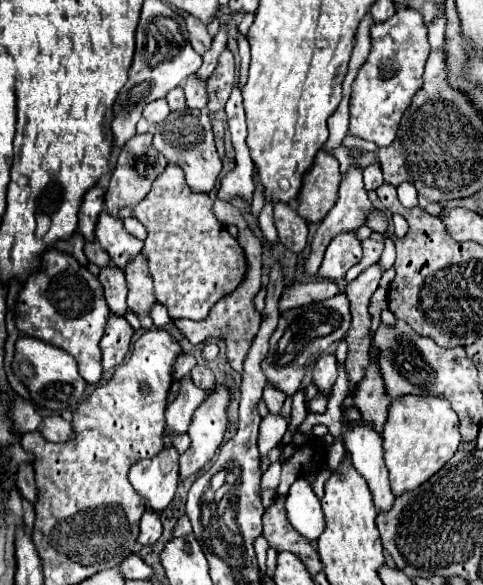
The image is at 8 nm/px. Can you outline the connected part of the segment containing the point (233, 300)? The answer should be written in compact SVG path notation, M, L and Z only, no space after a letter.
M221 200L215 201L213 205L213 212L216 218L224 224L226 227L235 225L240 232L238 232L238 240L240 240L240 246L246 254L246 260L248 260L248 272L240 284L240 288L236 288L232 294L224 296L212 310L210 314L204 318L204 320L198 320L198 322L192 322L192 320L172 320L172 324L190 340L190 344L202 344L206 342L210 336L220 336L226 344L228 344L228 362L230 366L236 370L236 372L242 372L242 364L244 364L244 358L252 346L252 340L258 332L258 326L260 326L260 314L254 310L254 296L258 294L260 290L260 266L262 266L262 244L260 240L252 234L248 222L243 218L238 209L228 202L222 202Z

